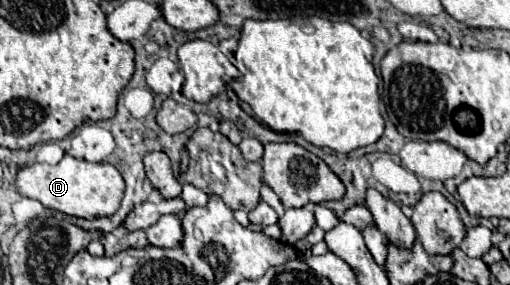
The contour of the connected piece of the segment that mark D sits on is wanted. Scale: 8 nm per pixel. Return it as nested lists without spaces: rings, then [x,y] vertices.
[[[68,154],[54,166],[36,162],[20,168],[16,176],[16,188],[22,196],[40,200],[46,208],[78,218],[112,216],[120,208],[120,200],[124,196],[124,180],[112,164],[76,160]]]

